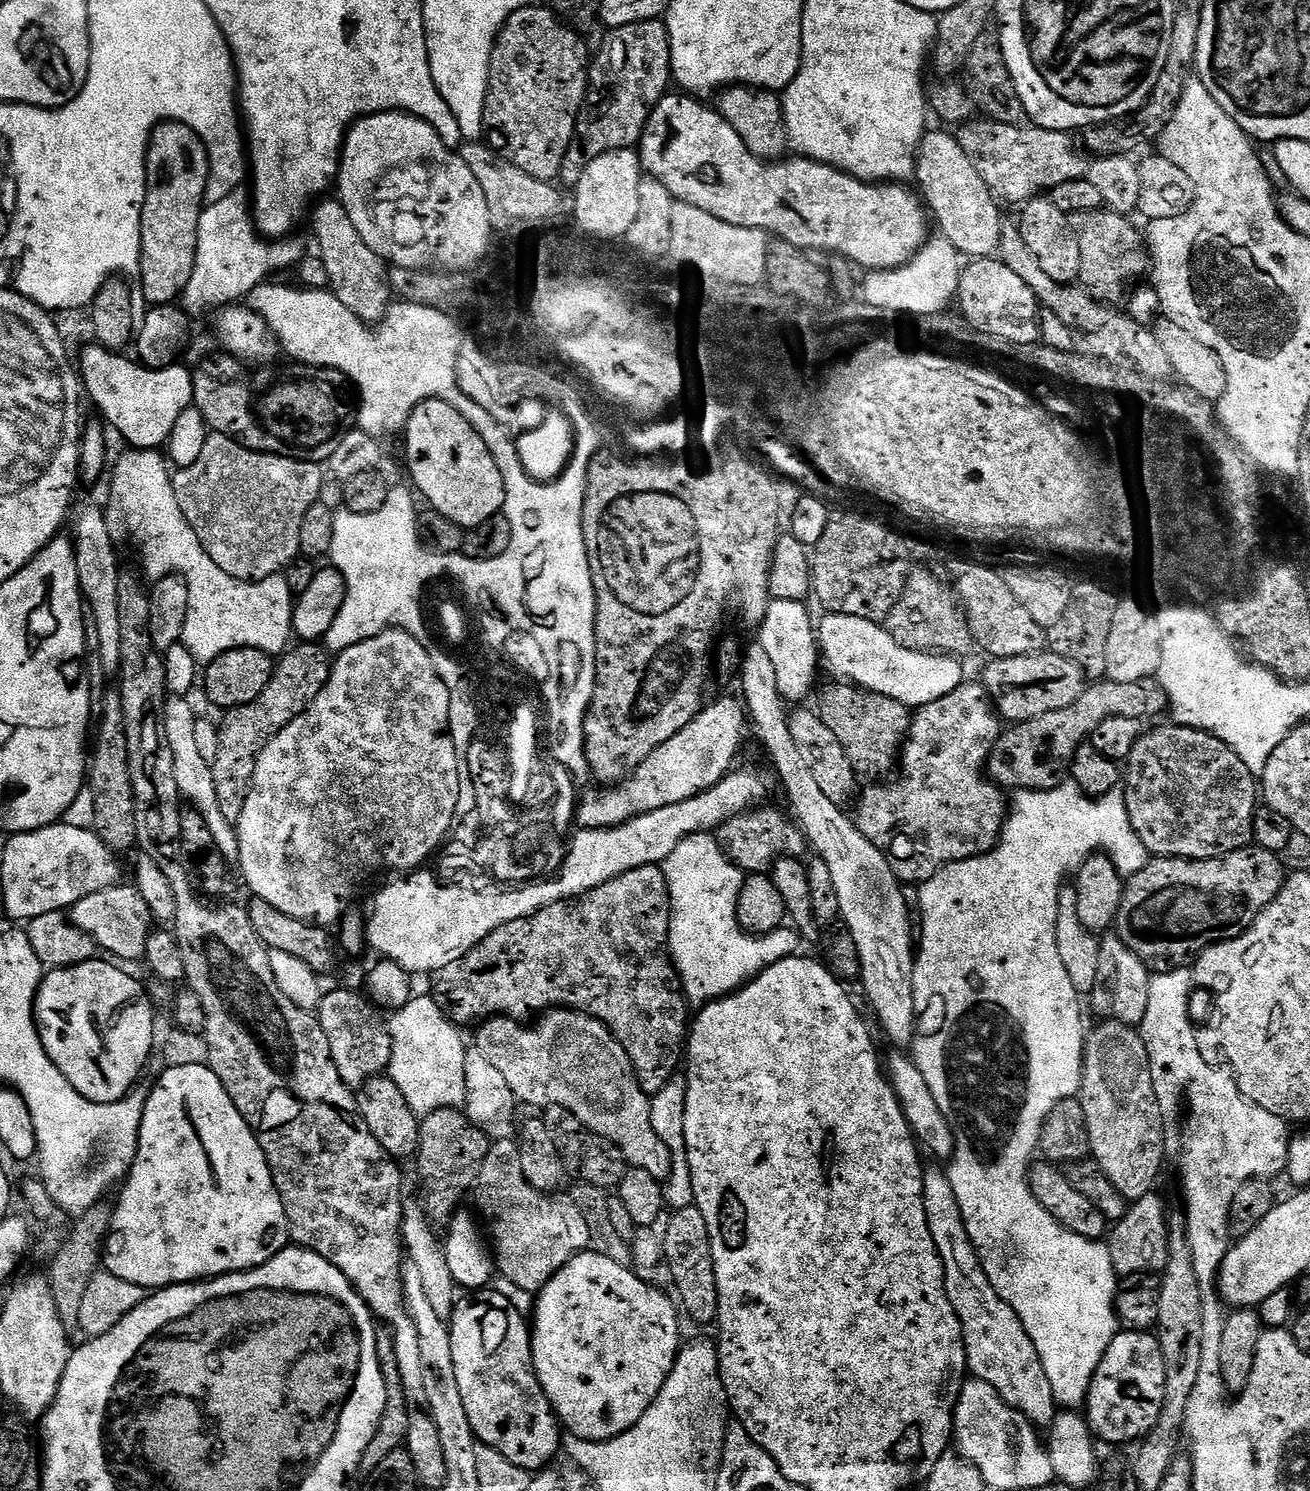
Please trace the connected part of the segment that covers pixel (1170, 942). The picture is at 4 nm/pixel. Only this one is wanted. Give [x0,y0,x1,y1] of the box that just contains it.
[1115,846,1286,973]

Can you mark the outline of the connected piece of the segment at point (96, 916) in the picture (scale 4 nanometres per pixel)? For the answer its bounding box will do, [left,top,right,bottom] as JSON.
[70,882,154,961]

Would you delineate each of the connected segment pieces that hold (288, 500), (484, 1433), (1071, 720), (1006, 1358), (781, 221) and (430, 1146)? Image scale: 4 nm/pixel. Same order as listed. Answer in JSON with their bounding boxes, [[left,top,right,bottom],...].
[[172,434,326,581],[450,1290,562,1473],[986,678,1168,792],[924,1167,1058,1429],[638,94,930,270],[414,1108,490,1222]]

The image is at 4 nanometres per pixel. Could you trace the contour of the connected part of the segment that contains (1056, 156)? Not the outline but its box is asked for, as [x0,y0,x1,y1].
[955,118,1089,206]

